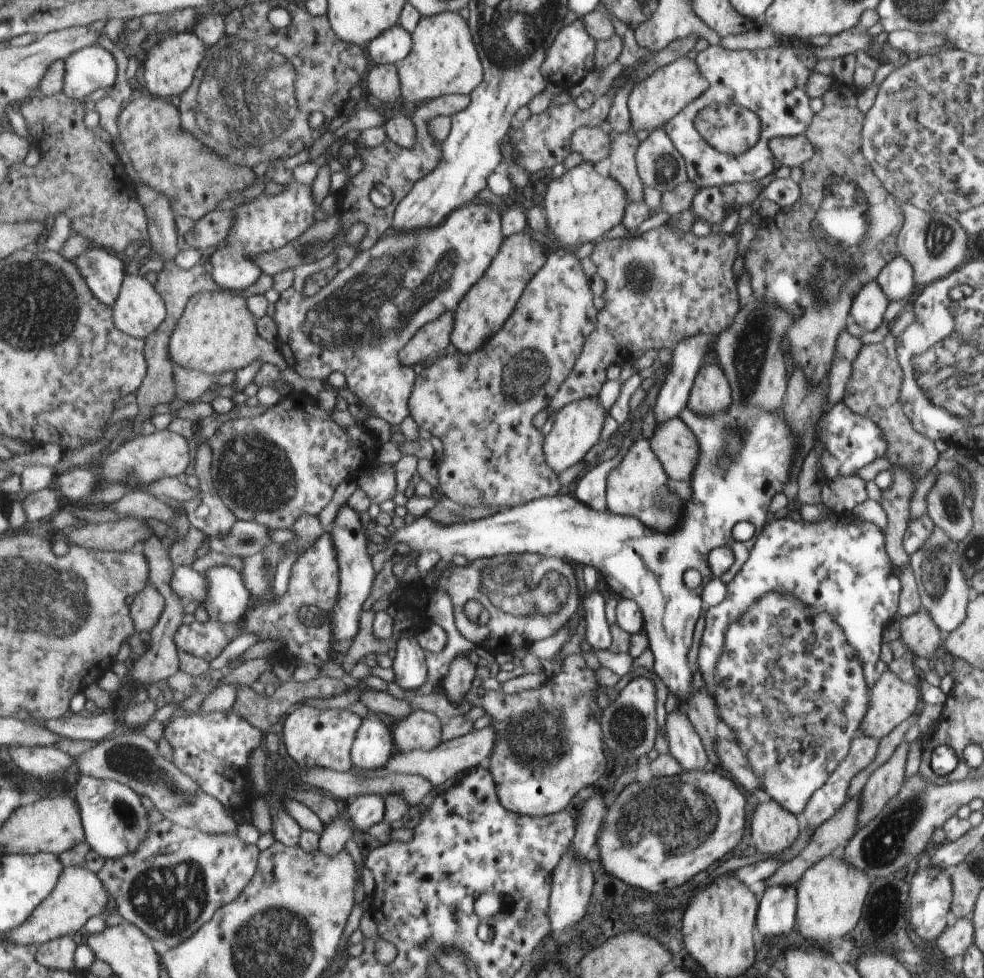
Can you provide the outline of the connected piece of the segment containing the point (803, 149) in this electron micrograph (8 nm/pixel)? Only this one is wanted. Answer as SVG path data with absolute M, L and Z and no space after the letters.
M805 133L796 137L774 137L770 141L770 148L778 162L788 168L801 167L816 152L816 148Z

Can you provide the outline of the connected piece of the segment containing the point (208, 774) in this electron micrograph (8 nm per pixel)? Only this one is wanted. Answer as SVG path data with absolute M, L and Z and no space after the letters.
M235 710L220 711L210 714L202 712L179 712L166 723L166 730L164 732L165 738L170 742L174 748L174 762L190 776L193 776L201 785L202 788L219 798L229 809L244 809L246 805L250 805L242 796L242 778L243 771L248 770L248 762L252 752L258 746L264 748L264 740L266 733L248 722L245 718L238 716Z

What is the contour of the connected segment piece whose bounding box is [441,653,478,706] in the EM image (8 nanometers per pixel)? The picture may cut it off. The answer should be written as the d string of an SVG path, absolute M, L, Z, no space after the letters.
M458 653L452 659L448 674L443 678L441 684L446 698L453 706L458 706L457 702L462 701L463 696L474 685L476 678L474 673L477 666L464 653Z

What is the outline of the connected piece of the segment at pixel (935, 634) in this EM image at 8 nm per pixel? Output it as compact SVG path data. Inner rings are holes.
M924 608L917 613L900 619L900 639L906 643L908 650L924 658L929 658L940 648L943 641L942 630L933 623L931 614Z

